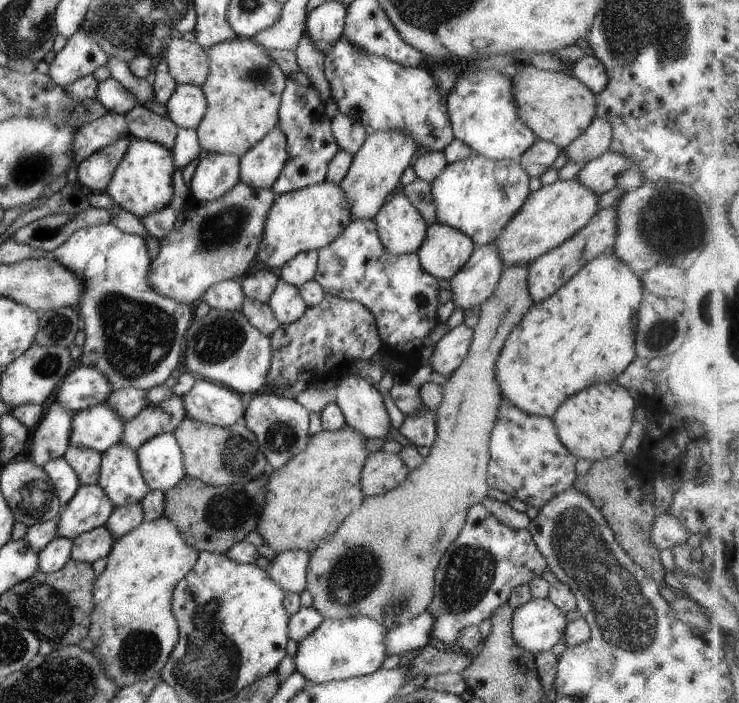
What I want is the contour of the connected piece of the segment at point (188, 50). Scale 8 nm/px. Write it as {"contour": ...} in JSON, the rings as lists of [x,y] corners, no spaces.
{"contour":[[[175,38],[167,44],[166,60],[169,73],[177,84],[191,84],[201,87],[208,72],[208,50],[196,41]]]}

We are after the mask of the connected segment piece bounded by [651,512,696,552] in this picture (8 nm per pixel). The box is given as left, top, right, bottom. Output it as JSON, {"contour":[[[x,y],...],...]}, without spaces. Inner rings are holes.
{"contour":[[[669,512],[666,514],[657,514],[651,528],[651,541],[660,552],[666,548],[672,549],[676,544],[696,544],[690,536],[688,530],[680,526],[679,520],[676,520]]]}

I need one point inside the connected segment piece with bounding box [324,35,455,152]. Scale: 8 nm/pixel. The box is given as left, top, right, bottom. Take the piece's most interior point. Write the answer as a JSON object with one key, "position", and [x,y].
{"position":[382,95]}

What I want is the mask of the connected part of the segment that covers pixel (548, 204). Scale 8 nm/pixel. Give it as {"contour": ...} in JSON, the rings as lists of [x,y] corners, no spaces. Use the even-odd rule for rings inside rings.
{"contour":[[[574,179],[557,180],[554,184],[543,185],[531,192],[516,216],[512,216],[512,220],[494,240],[500,250],[500,258],[504,260],[504,268],[530,264],[568,237],[574,236],[596,214],[598,202],[600,196],[594,190]]]}

